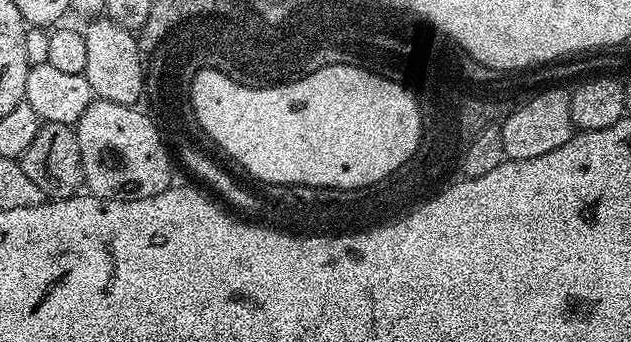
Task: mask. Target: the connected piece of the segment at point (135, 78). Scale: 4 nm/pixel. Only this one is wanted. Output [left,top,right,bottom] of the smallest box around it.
[83,16,145,106]

